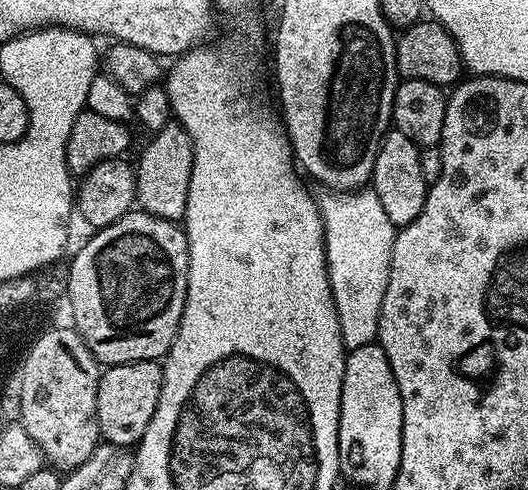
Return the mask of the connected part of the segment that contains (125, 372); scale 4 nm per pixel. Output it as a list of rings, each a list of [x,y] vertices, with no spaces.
[[[158,361],[126,362],[120,366],[108,366],[99,375],[97,388],[97,424],[103,442],[118,446],[134,447],[145,436],[153,412],[157,412],[157,400],[161,396],[163,367]]]

